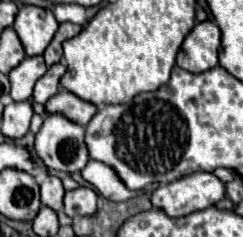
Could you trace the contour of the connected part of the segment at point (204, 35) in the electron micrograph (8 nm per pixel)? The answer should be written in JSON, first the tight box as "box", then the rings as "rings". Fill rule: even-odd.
{"box":[177,21,221,73],"rings":[[[213,21],[197,23],[185,37],[177,55],[177,65],[189,73],[203,73],[219,65],[221,31]]]}

